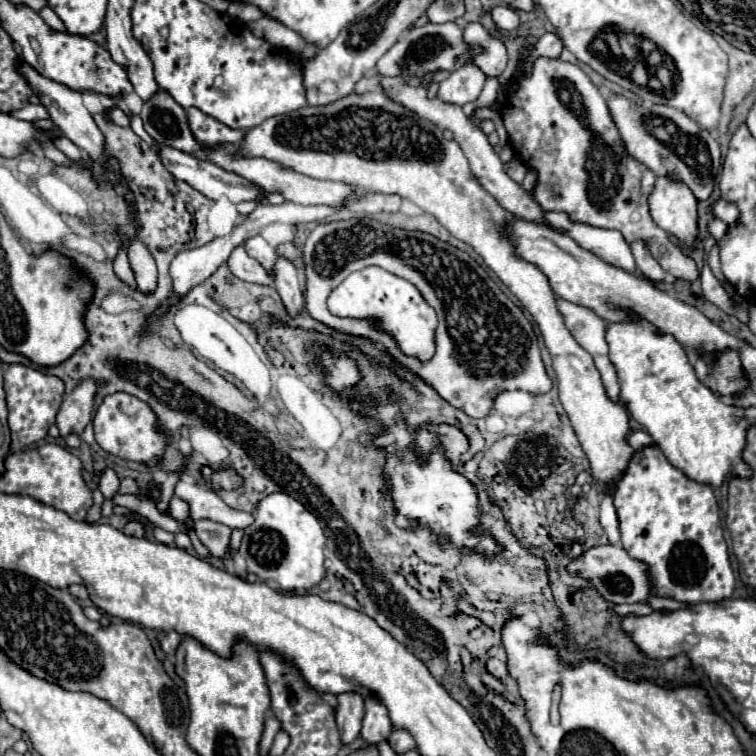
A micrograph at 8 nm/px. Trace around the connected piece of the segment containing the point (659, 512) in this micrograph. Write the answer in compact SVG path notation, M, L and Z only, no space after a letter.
M646 446L632 456L624 478L618 482L614 506L620 518L622 546L628 556L648 564L648 576L654 596L666 596L682 604L720 602L732 596L734 572L728 560L728 548L720 526L718 504L708 484L700 484L688 478L680 468L674 468L658 446Z

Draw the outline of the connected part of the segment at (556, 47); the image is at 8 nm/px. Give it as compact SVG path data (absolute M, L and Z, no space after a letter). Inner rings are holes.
M552 32L544 34L544 36L536 42L534 50L528 54L526 62L522 64L522 72L524 72L524 74L530 74L530 66L532 66L532 62L534 62L538 56L558 58L560 52L562 52L562 48L564 48L564 44L562 44L562 40L560 40L556 34L552 34Z

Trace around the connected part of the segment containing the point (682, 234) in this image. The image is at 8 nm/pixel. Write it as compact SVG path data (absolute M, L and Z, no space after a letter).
M658 176L648 196L650 214L654 222L668 234L692 244L698 236L698 210L692 190L672 176Z

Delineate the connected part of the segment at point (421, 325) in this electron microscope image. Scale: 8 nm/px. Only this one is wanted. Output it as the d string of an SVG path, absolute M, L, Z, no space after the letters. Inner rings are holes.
M368 266L352 272L344 282L340 282L328 296L328 310L340 318L372 320L380 330L388 332L398 348L420 362L430 360L436 352L434 332L436 332L436 312L422 298L420 290L404 278L398 278L378 266Z

